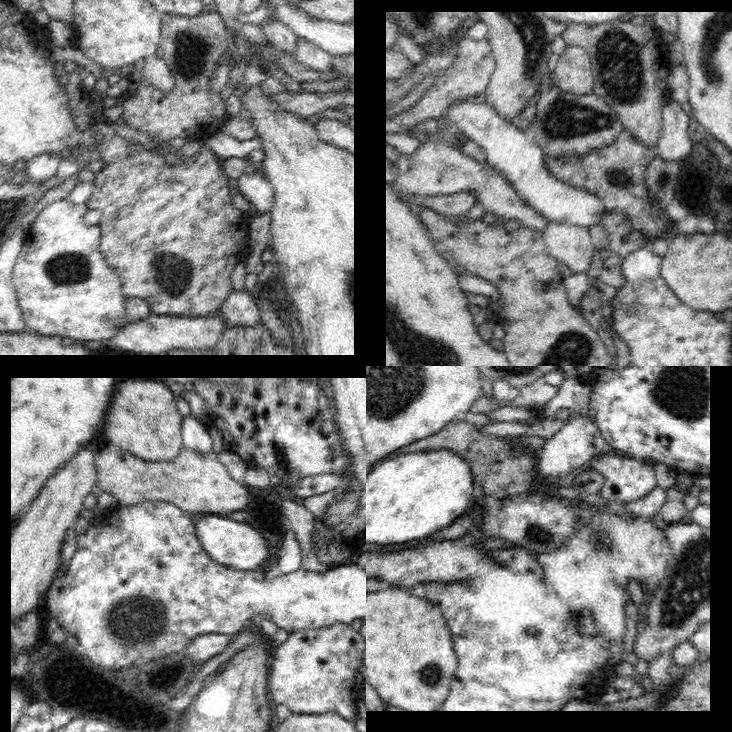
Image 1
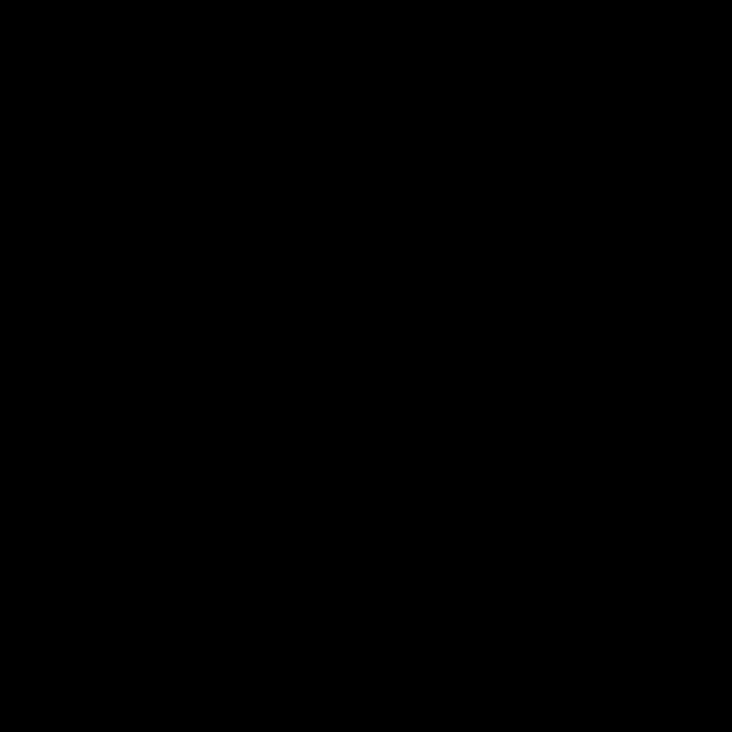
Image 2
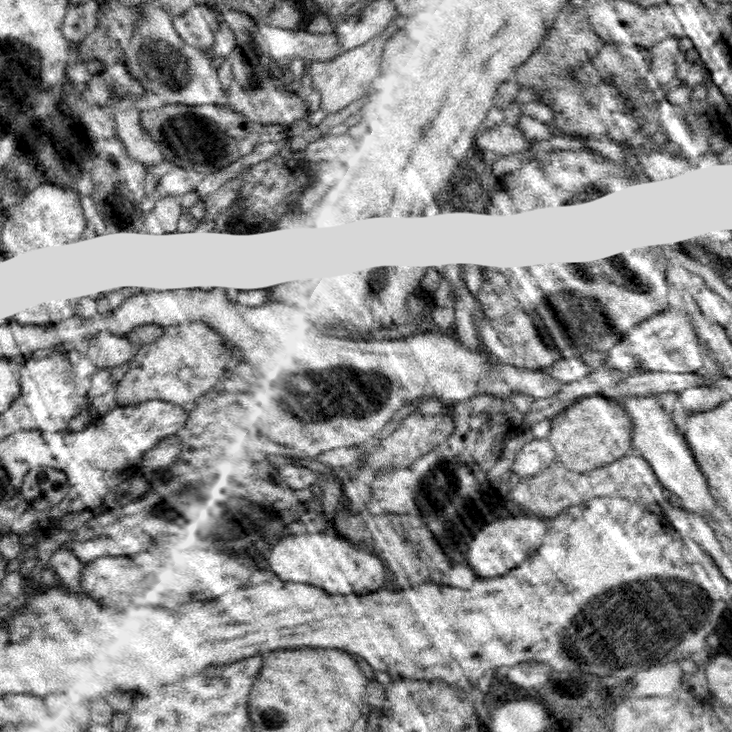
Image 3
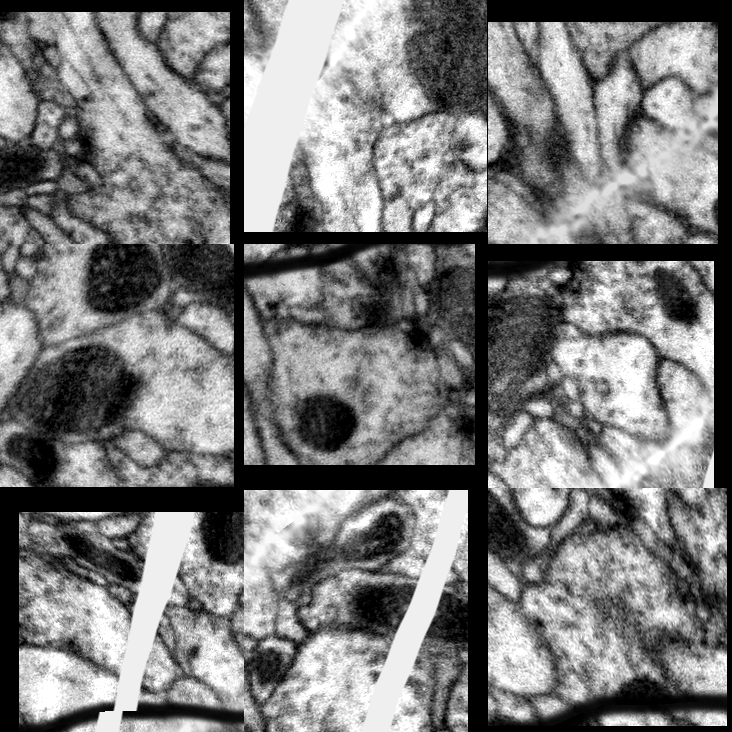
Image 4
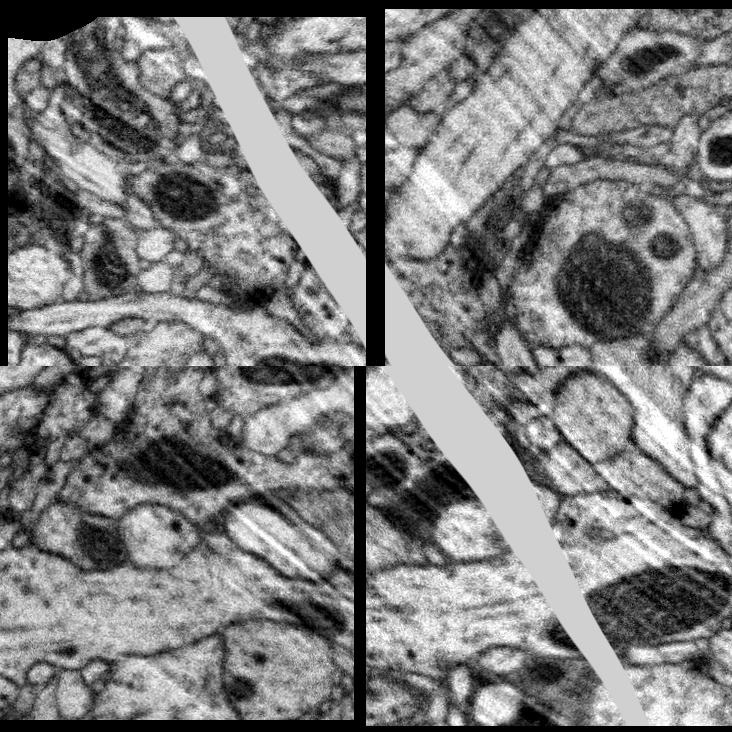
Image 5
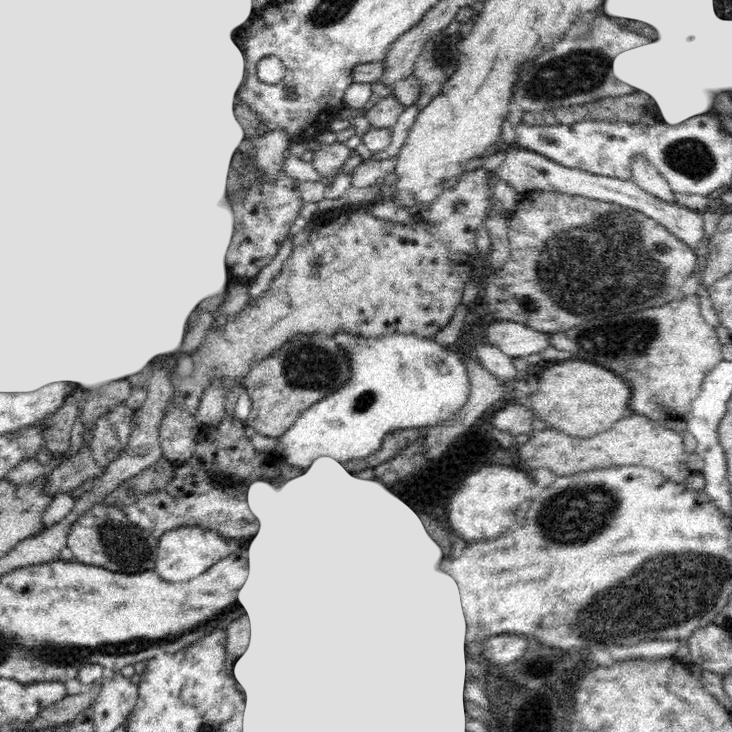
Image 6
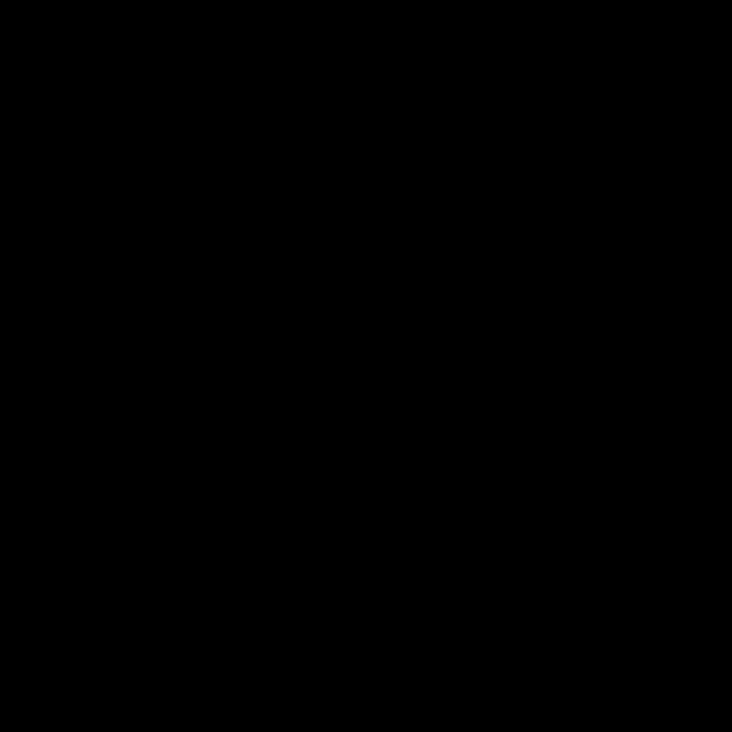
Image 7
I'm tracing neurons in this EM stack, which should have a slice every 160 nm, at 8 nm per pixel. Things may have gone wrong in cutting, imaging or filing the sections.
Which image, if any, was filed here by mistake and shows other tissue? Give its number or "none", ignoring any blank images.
4

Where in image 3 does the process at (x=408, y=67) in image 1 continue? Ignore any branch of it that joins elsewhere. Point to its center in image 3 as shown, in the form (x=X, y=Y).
(x=374, y=19)

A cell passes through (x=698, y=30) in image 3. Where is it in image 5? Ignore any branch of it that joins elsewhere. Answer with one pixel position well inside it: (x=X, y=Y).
(x=718, y=51)

